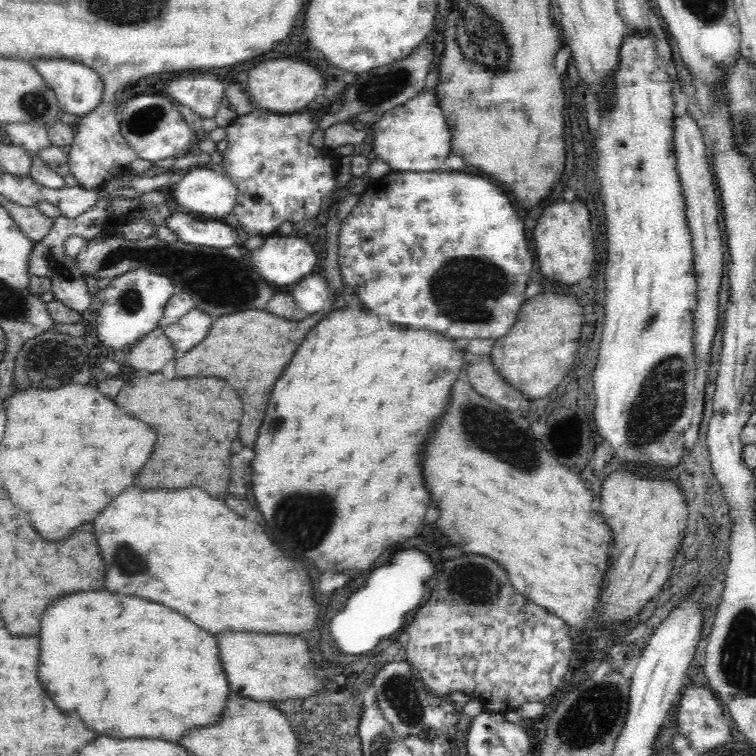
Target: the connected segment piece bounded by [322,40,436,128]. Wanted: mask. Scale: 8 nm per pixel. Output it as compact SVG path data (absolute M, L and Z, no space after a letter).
M426 40L422 42L414 52L410 52L408 56L388 64L388 66L380 66L380 68L374 68L374 70L368 70L364 74L360 74L346 90L344 90L344 102L342 102L342 108L332 114L332 116L326 116L322 120L322 128L330 128L334 124L339 122L346 122L354 116L360 116L360 114L376 114L378 118L372 122L380 121L380 116L384 116L386 112L398 109L398 106L402 106L404 102L408 102L410 98L414 98L420 90L426 86L426 78L428 78L428 72L430 72L430 66L434 62L434 56L436 56L436 40Z

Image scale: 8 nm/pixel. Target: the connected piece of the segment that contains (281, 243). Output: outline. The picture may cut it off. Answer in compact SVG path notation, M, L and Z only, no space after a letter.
M270 236L252 251L250 262L268 283L288 286L314 274L318 256L302 237Z

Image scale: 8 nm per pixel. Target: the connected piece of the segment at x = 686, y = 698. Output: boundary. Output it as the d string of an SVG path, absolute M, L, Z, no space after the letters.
M687 686L677 699L679 734L686 734L699 754L722 746L732 728L722 714L720 702L704 687Z

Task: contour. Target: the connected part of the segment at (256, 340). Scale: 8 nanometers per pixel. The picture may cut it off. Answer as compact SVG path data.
M326 250L326 260L322 268L322 276L327 282L329 295L326 304L313 315L306 316L303 321L286 322L284 318L278 318L264 309L245 310L238 314L222 314L211 322L210 330L206 336L198 342L194 348L184 353L182 358L176 357L176 376L188 378L188 376L218 376L224 378L232 388L238 390L242 402L244 402L244 418L238 428L238 440L252 448L254 440L258 436L260 424L266 414L268 404L268 386L274 386L274 382L280 378L280 374L286 370L288 362L292 360L294 352L302 344L302 340L319 322L333 310L333 304L344 294L339 260L339 250Z

